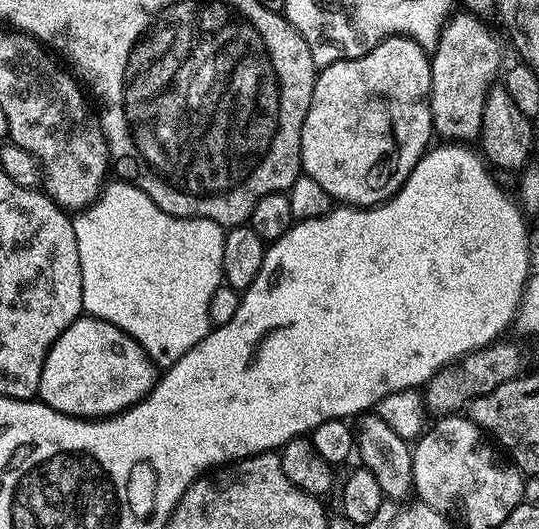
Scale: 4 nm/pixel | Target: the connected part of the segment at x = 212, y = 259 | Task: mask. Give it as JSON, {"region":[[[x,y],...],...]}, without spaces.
{"region":[[[110,181],[102,188],[101,195],[81,211],[73,216],[74,232],[80,249],[80,269],[82,270],[82,309],[87,316],[97,319],[106,319],[109,323],[115,323],[120,330],[127,331],[133,339],[146,351],[152,362],[159,368],[165,369],[172,366],[188,349],[192,349],[206,334],[212,330],[212,324],[208,317],[208,301],[212,299],[212,293],[216,288],[223,286],[222,258],[224,257],[224,237],[226,231],[216,221],[211,219],[185,219],[179,215],[169,215],[160,209],[160,205],[154,203],[148,193],[144,193],[133,183],[125,181]]]}

